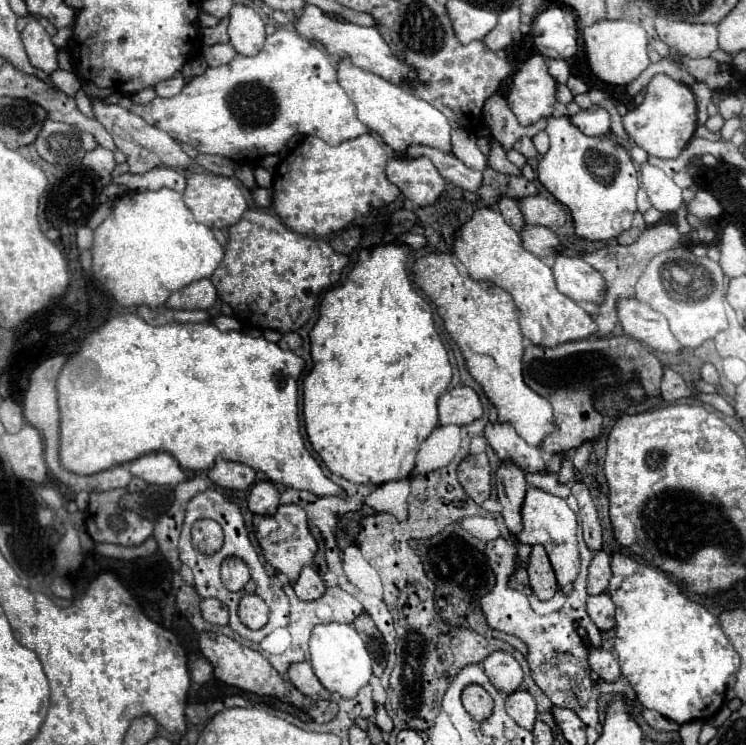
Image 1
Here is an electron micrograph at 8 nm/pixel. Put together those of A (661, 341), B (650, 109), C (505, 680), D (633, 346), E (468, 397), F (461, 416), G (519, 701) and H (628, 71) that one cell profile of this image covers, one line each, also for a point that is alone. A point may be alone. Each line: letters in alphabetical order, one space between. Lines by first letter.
A
B
C
D
E F
G
H

